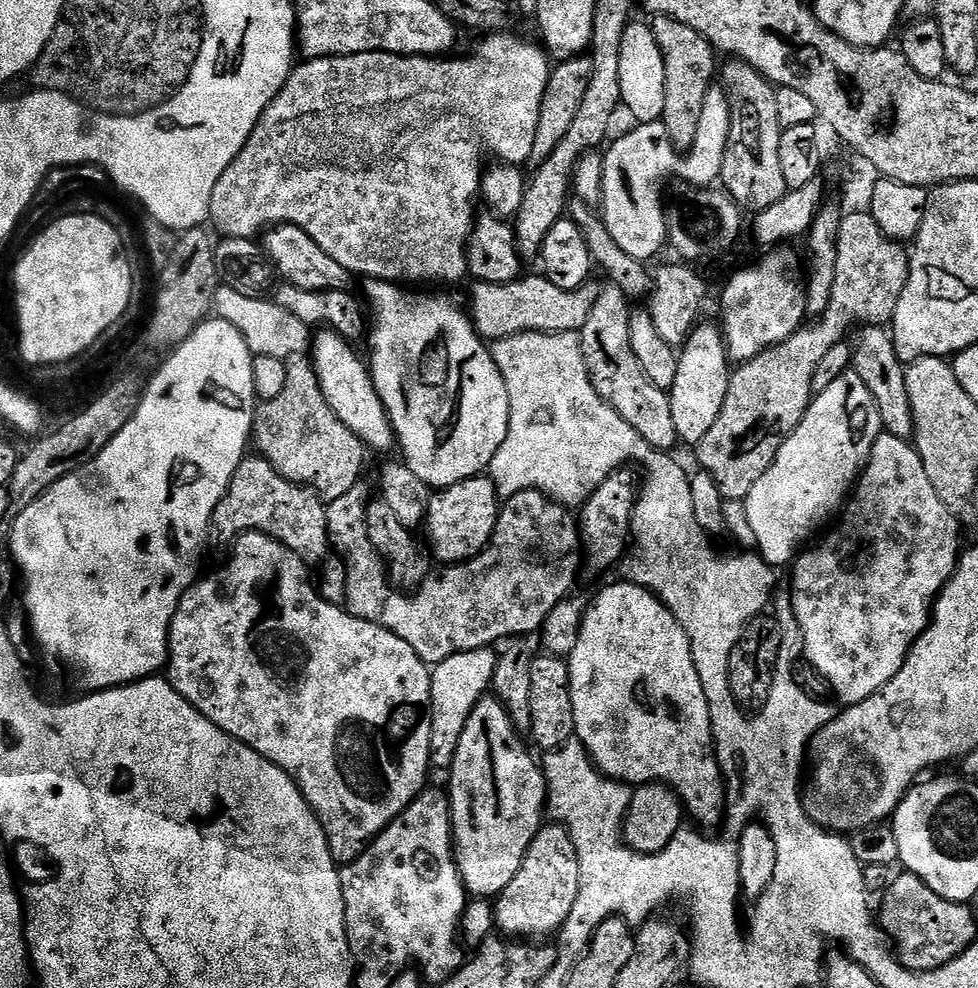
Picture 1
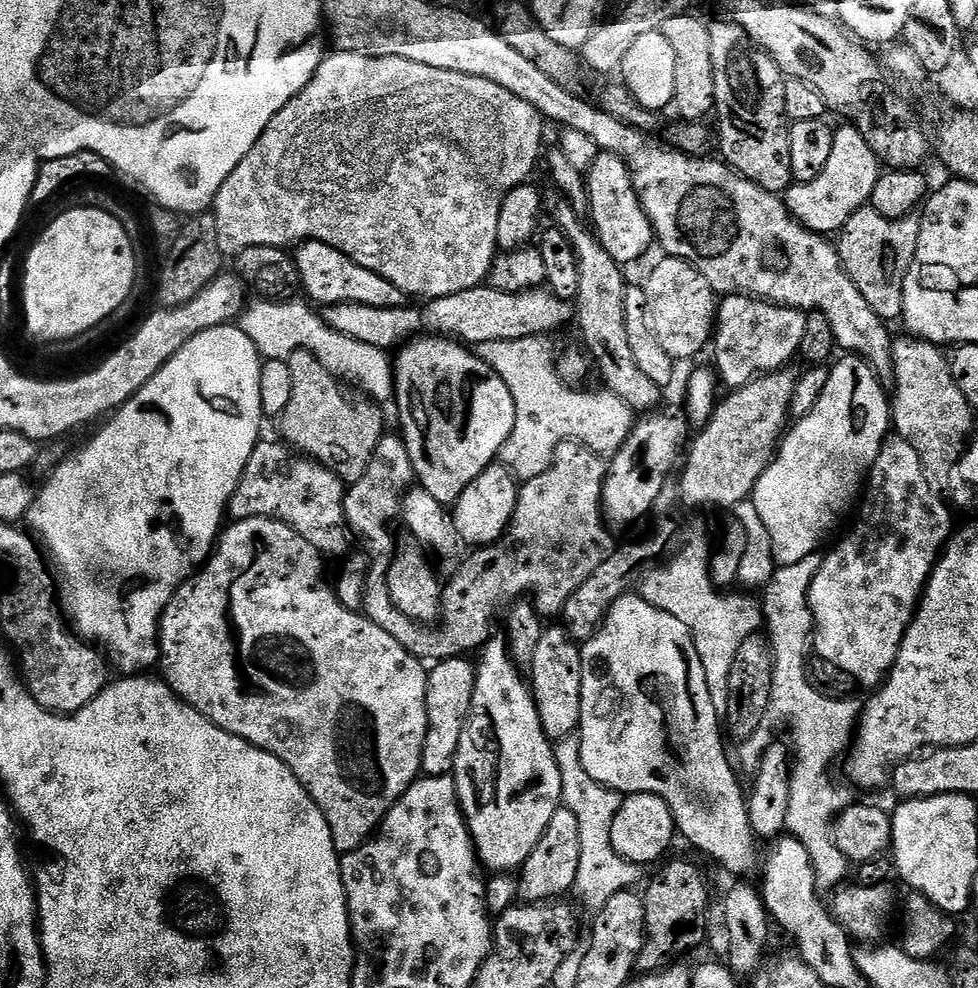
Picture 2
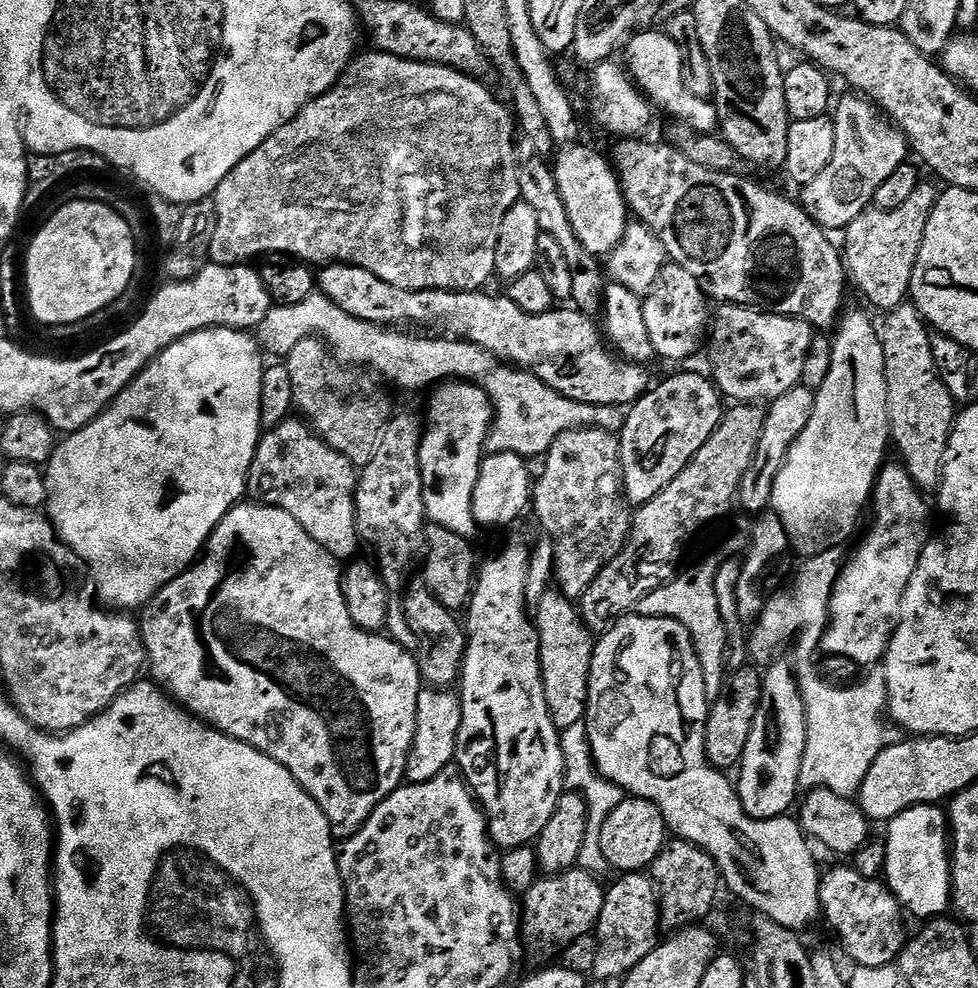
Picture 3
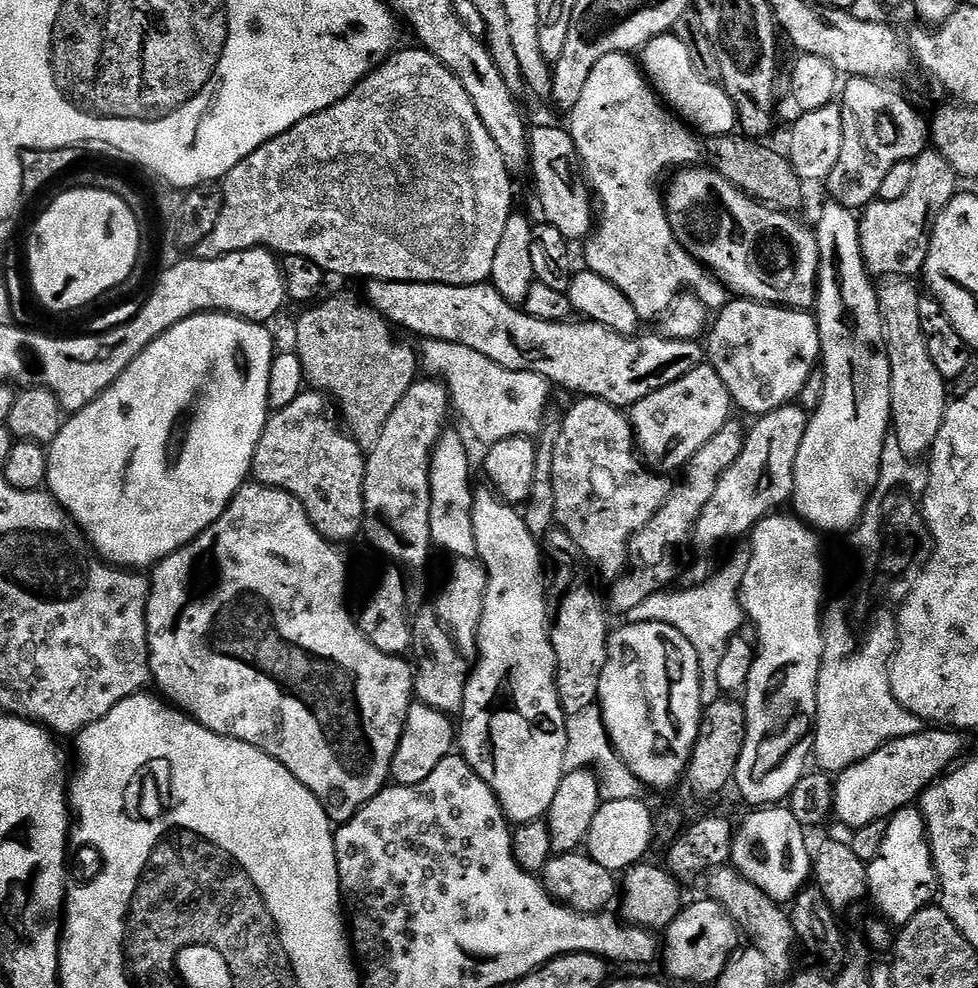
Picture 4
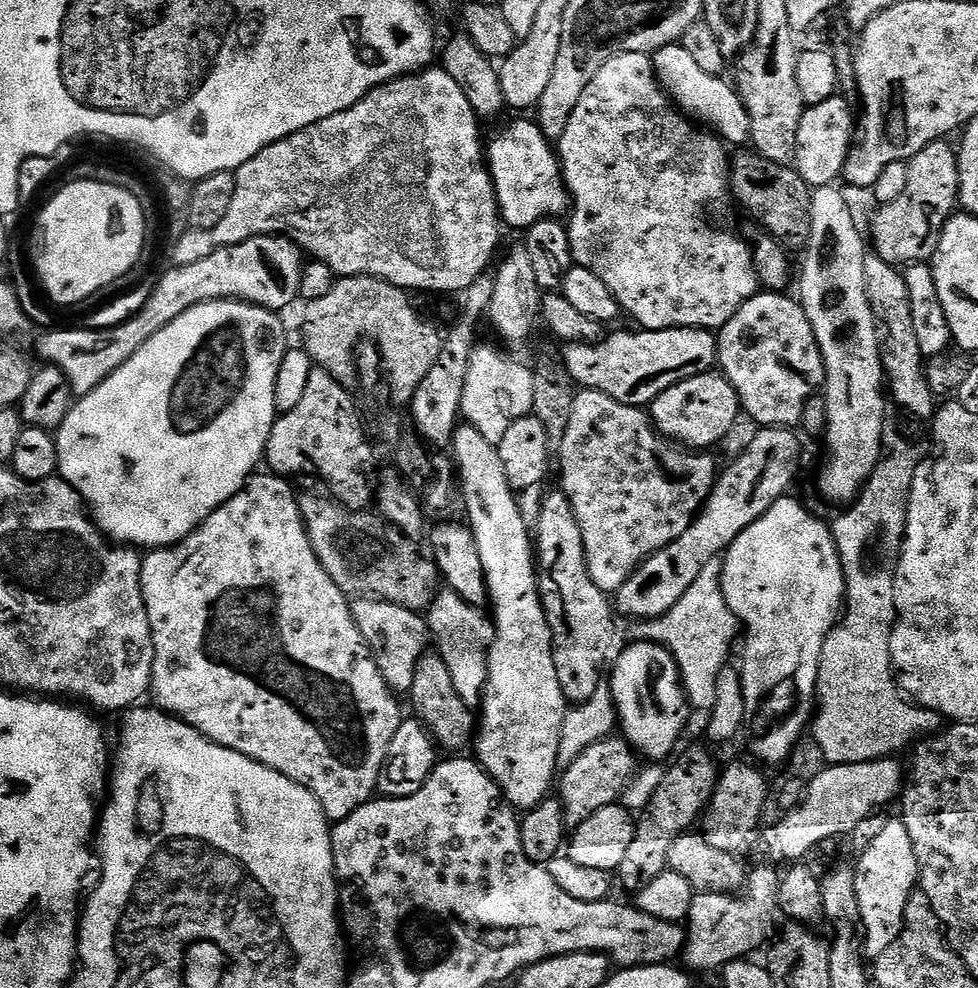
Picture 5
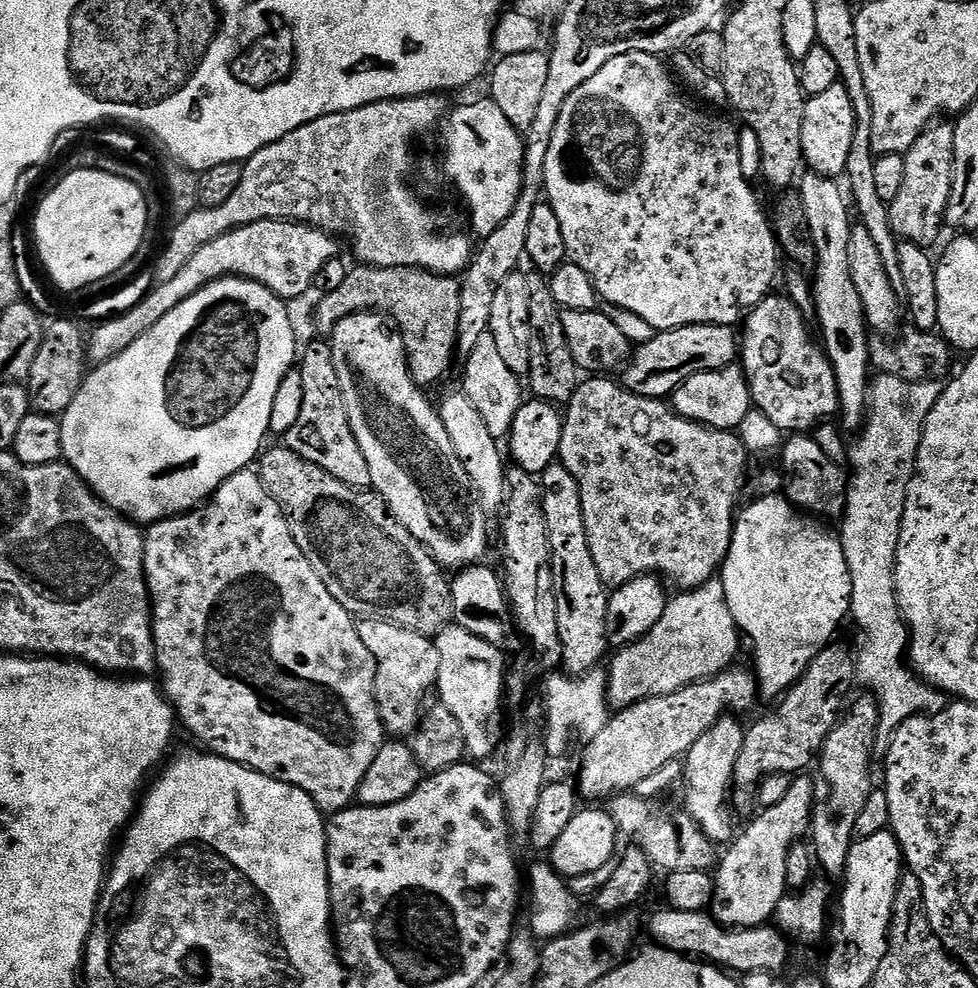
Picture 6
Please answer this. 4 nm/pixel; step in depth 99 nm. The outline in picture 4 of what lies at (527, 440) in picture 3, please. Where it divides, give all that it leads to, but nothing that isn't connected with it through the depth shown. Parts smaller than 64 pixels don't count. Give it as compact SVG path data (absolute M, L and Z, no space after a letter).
M424 340L418 348L418 360L429 377L439 378L446 385L450 397L451 407L468 423L468 428L484 443L491 446L502 442L511 436L535 437L544 426L548 408L548 381L542 379L538 374L529 372L511 372L498 362L490 362L486 354L478 354L478 350L470 350L466 346L458 346L441 340Z

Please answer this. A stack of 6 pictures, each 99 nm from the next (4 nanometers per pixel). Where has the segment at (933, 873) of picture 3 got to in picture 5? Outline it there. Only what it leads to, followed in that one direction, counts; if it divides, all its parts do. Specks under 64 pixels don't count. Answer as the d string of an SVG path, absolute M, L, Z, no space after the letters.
M889 819L886 830L882 830L879 838L865 852L859 853L855 861L856 889L858 890L858 910L862 910L864 923L864 939L869 953L879 954L890 946L904 925L906 902L910 902L910 894L917 891L920 883L920 867L914 854L914 842L910 842L910 834L906 830L903 819Z

